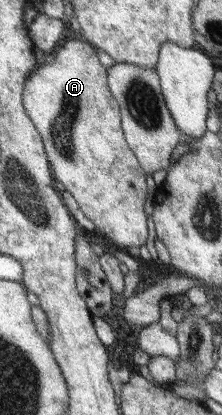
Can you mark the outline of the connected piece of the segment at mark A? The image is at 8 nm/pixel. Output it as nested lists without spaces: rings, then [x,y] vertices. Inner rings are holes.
[[[67,34],[52,53],[54,58],[48,65],[40,65],[27,79],[23,92],[23,106],[34,128],[40,133],[45,147],[47,161],[55,173],[55,180],[63,184],[66,191],[75,199],[83,215],[106,239],[113,241],[116,248],[124,250],[133,245],[139,247],[145,243],[145,175],[138,164],[134,152],[126,144],[122,132],[121,111],[105,83],[105,69],[97,63],[95,49],[90,42],[79,36]]]

